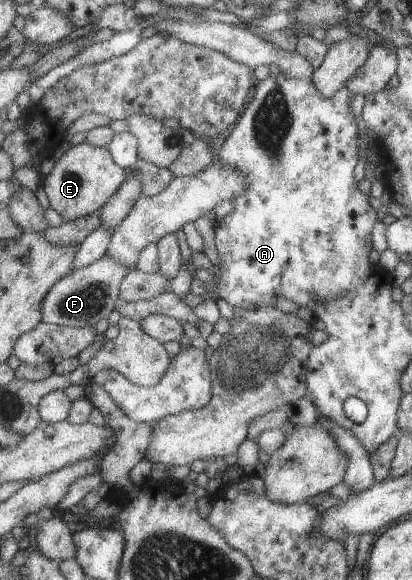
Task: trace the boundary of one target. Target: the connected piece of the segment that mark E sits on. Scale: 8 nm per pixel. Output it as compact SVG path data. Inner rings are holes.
M84 141L57 155L52 169L41 177L41 185L49 201L49 207L56 211L64 222L100 210L124 181L124 169L114 163L106 147L94 147Z

